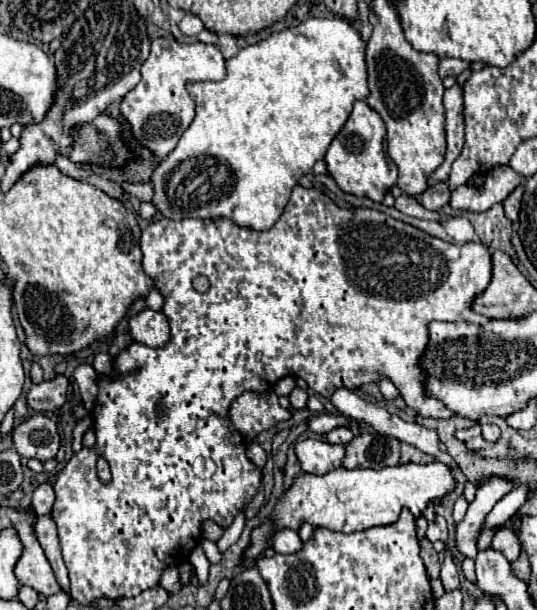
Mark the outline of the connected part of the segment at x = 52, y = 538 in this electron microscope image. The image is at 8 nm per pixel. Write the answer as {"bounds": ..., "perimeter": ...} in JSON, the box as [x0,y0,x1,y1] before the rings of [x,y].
{"bounds":[35,515,69,591],"perimeter":[[[43,515],[43,517],[37,517],[37,523],[35,523],[35,533],[37,533],[37,539],[45,551],[45,557],[49,559],[51,567],[53,567],[53,573],[57,575],[57,581],[59,585],[63,587],[63,591],[67,591],[69,587],[69,579],[67,579],[67,567],[61,559],[61,549],[59,549],[59,539],[57,539],[57,527],[53,523],[53,519],[49,515]]]}

